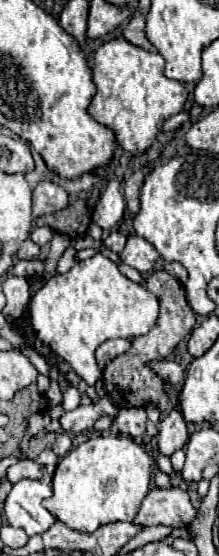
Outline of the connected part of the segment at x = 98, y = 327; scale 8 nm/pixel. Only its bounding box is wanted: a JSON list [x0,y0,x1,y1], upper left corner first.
[28,253,158,387]

